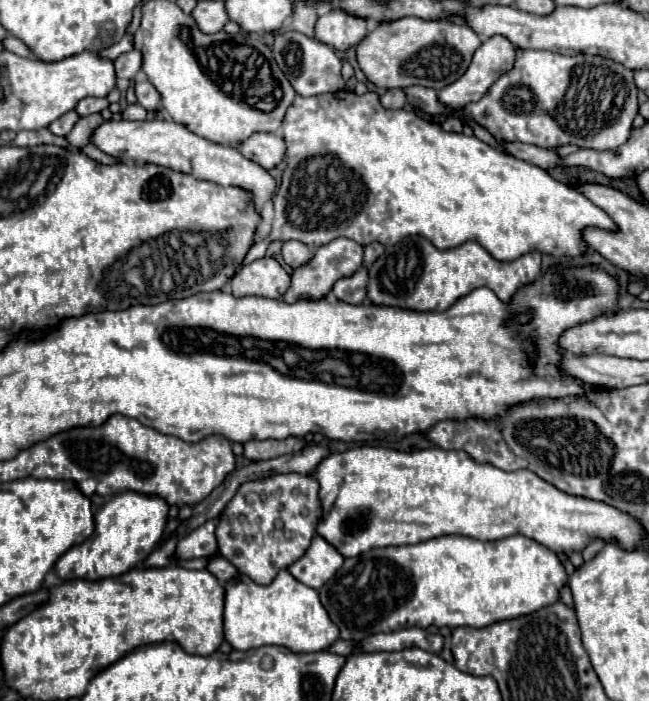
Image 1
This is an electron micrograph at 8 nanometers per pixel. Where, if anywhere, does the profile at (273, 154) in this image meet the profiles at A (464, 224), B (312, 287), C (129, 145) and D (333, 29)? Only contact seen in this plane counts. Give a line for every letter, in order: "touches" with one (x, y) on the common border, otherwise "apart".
A: touches (285, 146)
B: apart
C: touches (251, 159)
D: apart

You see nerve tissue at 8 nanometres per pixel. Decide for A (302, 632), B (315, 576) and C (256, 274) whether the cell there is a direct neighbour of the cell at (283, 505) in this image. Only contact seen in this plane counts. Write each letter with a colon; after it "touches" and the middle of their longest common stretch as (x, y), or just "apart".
A: touches (263, 584)
B: touches (303, 553)
C: apart

